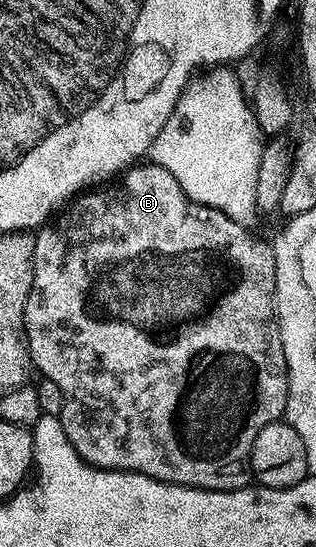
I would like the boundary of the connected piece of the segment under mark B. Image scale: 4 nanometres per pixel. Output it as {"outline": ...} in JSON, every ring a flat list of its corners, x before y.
{"outline":[[146,161,141,165,135,165,125,172,118,182,110,185,115,185,115,187,110,187,107,191,90,189,85,193,79,194,61,212,61,214,63,213,62,216,59,214,57,217,51,218,45,225,37,228,34,235,36,253,34,254,32,289,28,293,28,305,24,305,26,344,30,350,31,364,36,368,36,371,39,371,37,374,41,378,51,379,52,381,56,381,56,385,60,385,60,393,64,393,64,409,60,416,62,428,72,445,72,449,76,449,76,453,80,453,82,460,90,464,90,466,103,467,106,471,135,471,141,475,159,479,165,483,175,483,176,485,184,485,185,487,199,487,205,491,235,491,241,487,249,487,252,483,252,476,248,464,250,462,250,454,252,453,252,445,256,441,256,433,260,433,260,429,264,429,264,425,272,425,279,422,285,416,286,402,288,401,288,373,286,372,286,362,284,361,284,345,280,341,280,333,278,332,276,304,274,301,276,261,274,260,273,246,267,240,265,243,264,240,257,239,252,232,246,231,250,229,247,229,241,223,232,221,223,211,217,211,208,205,192,201,186,196,184,189,180,189,176,177,172,177,172,173,168,173,168,169,164,169,159,163]]}

